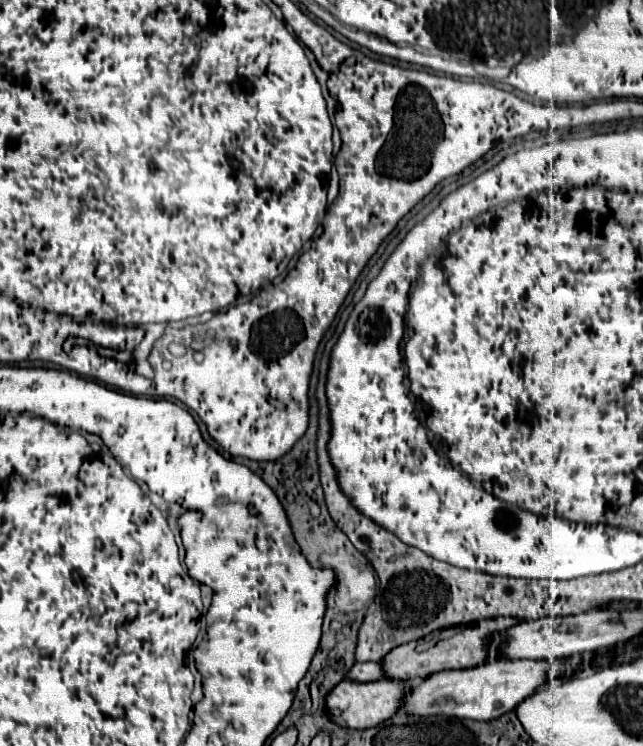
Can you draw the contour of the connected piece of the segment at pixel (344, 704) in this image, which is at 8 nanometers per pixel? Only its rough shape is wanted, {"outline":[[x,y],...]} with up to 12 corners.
{"outline":[[346,679],[326,709],[342,727],[368,729],[394,717],[408,687]]}

